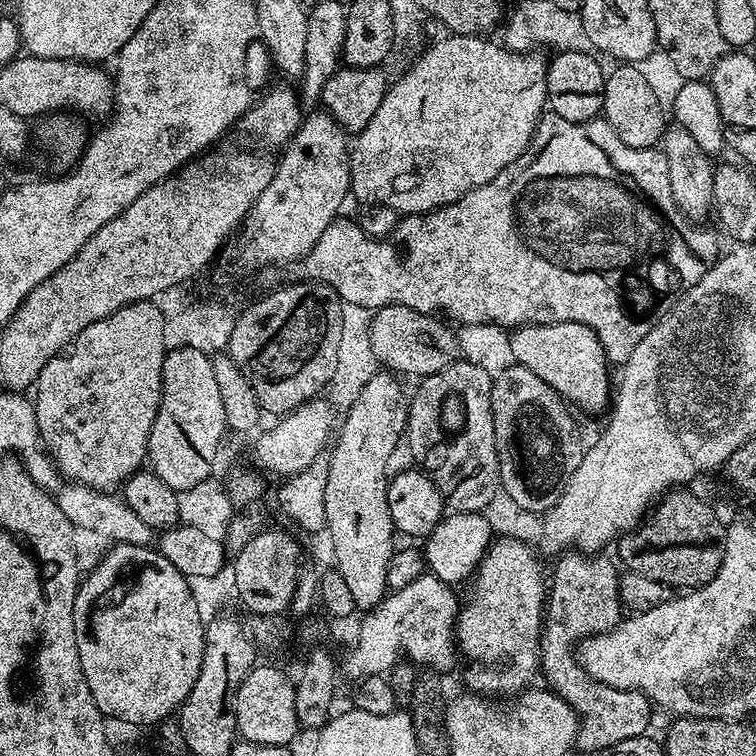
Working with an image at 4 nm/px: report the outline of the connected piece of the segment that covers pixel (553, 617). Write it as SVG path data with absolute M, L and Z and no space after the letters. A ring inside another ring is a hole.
M568 550L559 557L556 569L550 572L550 591L546 596L546 623L542 628L540 638L540 671L544 676L543 683L551 691L557 692L580 717L580 729L576 731L575 747L584 752L603 754L608 748L618 746L618 742L626 742L630 738L638 738L649 730L648 723L652 720L654 705L640 692L629 689L615 689L614 686L604 685L590 676L577 660L574 649L579 641L588 636L598 635L615 628L622 620L622 605L620 602L620 577L616 572L617 565L604 557L604 554L585 554L575 550Z

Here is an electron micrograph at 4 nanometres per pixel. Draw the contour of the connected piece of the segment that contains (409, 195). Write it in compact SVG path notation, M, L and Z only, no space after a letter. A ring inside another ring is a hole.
M444 34L437 44L432 44L397 80L393 79L388 86L388 92L382 98L382 106L378 106L374 118L355 137L354 143L350 148L352 158L352 187L350 189L353 197L357 196L364 204L368 206L379 206L394 210L401 217L423 216L426 212L433 212L435 208L441 208L447 204L452 204L456 200L462 199L470 190L478 186L486 186L510 162L519 158L530 146L532 136L536 133L536 123L540 121L542 113L545 111L548 103L548 68L549 61L536 53L536 50L526 52L511 52L505 48L503 43L490 40L483 35L460 36L453 34Z

